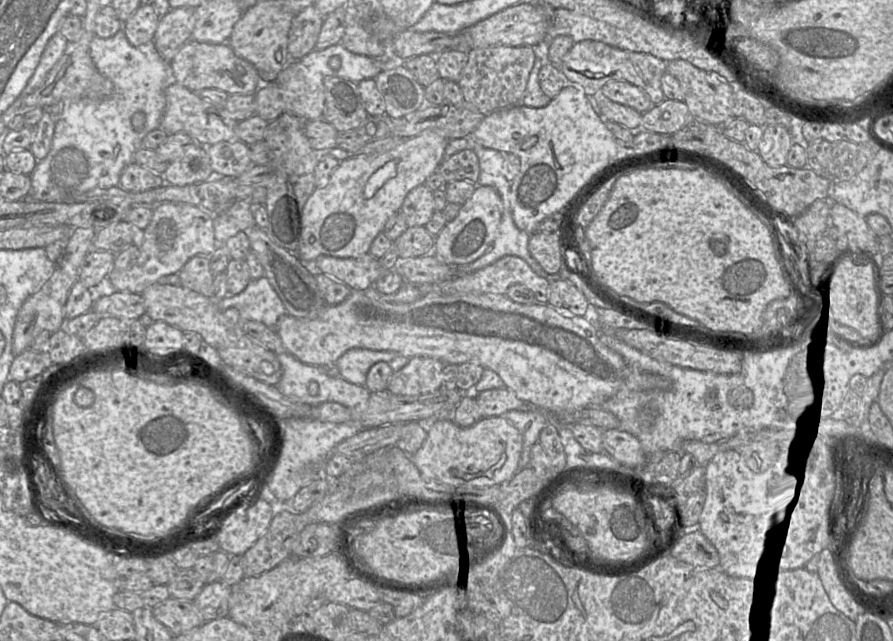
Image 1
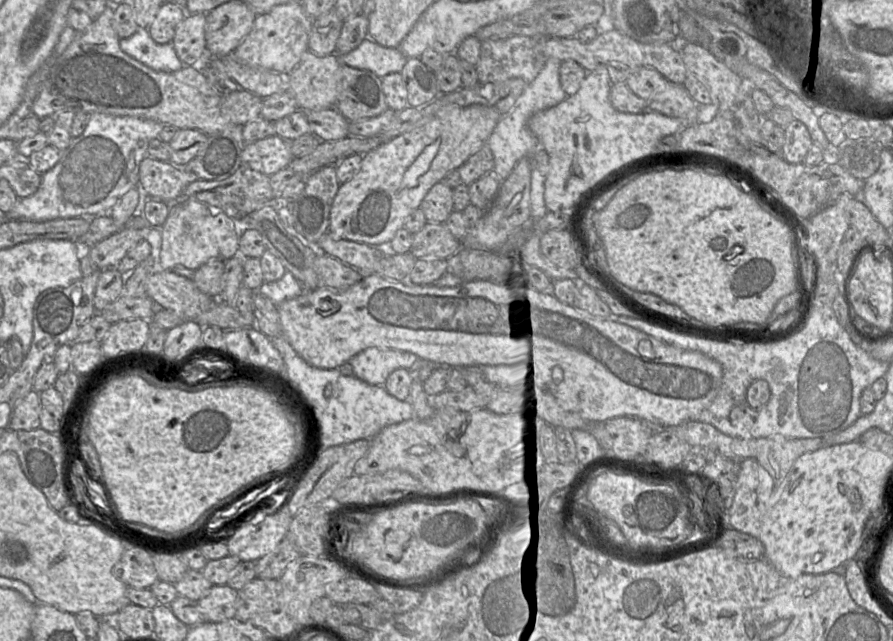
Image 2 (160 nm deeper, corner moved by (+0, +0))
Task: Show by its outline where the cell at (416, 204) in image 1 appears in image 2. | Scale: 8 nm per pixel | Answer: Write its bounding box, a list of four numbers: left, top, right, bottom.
[419,182,453,224]

